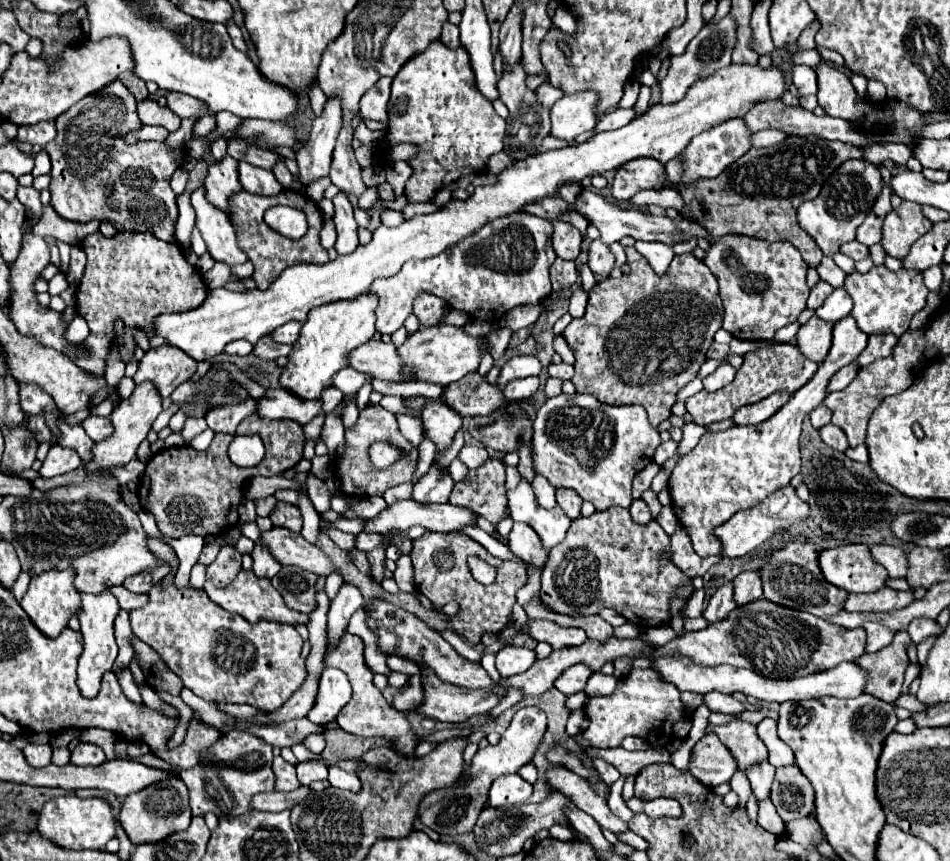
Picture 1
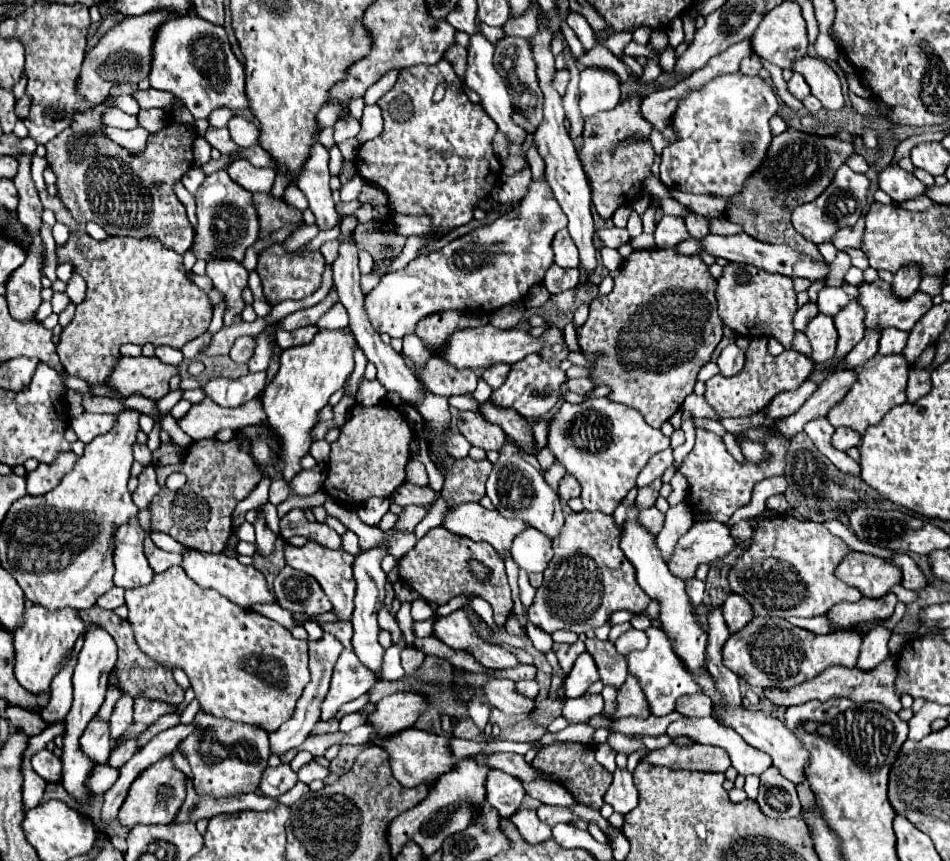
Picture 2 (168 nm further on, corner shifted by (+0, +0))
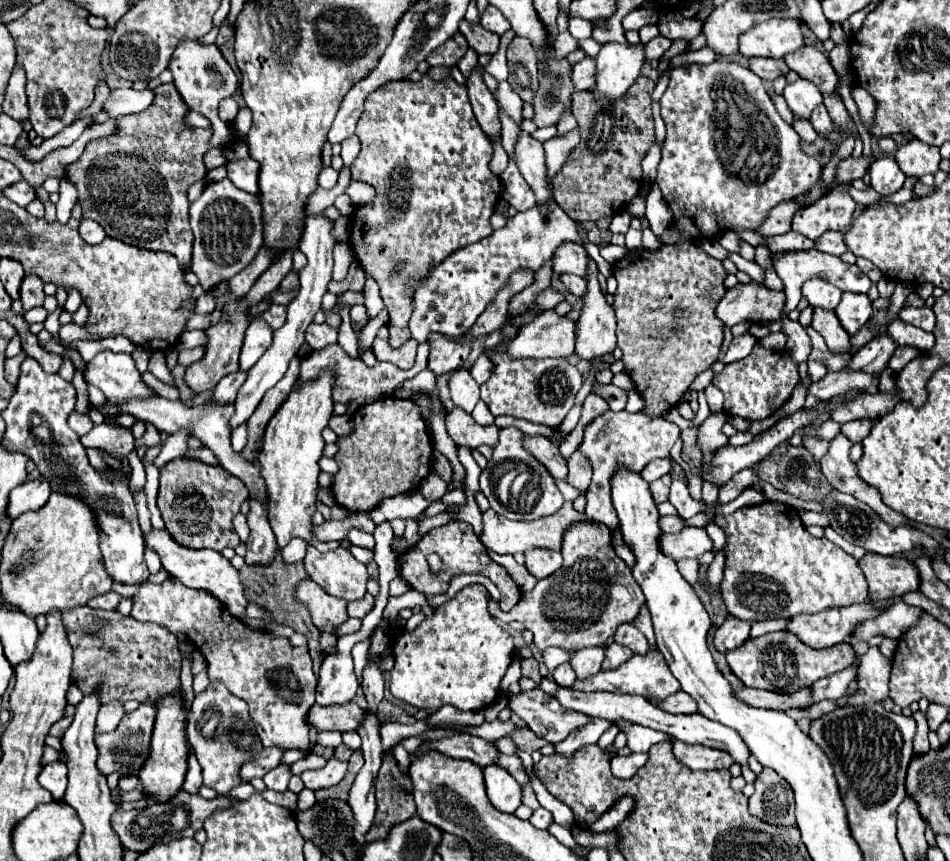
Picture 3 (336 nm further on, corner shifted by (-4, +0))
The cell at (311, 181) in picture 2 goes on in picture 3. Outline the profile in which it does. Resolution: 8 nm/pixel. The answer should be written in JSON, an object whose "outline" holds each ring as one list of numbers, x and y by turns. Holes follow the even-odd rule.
{"outline":[[321,214,315,216,307,216,305,220,305,228,303,228,303,236,301,236,301,244,299,250,307,256,307,266,299,272,299,294,297,298,287,306,287,322,283,328,275,330,273,336,273,344,269,346,269,350,259,358,259,362,247,372,247,380,243,382,243,386,237,392,237,400,235,400,235,414,233,414,233,428,245,424,249,420,249,416,255,412,255,408,259,406,261,398,265,396,265,392,269,388,273,388,285,374,291,358,297,354,299,346,305,342,305,330,307,326,313,322,315,312,321,308,321,298,327,292,327,284,331,282,331,270,333,270,333,256,331,250,335,246,335,240,331,238,331,230,333,230,333,222,323,218]]}

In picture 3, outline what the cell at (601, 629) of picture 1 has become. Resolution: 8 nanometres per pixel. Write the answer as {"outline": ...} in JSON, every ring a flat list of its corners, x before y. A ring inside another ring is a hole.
{"outline":[[613,642,611,649,607,648,606,650,606,658,602,662,601,669,609,670,617,668,621,666,623,662,627,662,631,656,633,656,633,652,631,652,627,646,621,646,621,644]]}

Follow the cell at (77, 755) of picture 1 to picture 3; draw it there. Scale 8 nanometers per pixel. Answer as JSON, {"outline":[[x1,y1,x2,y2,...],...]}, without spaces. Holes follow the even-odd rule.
{"outline":[[103,704,97,714,97,728,95,732,113,732,123,718,125,710,123,704]]}

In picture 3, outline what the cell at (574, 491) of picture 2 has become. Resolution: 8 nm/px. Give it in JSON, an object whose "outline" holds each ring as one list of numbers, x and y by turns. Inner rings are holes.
{"outline":[[573,452,569,458,569,476,567,482,571,486,575,486,577,490,587,490,591,484,591,468,589,468,589,460,585,460,585,456,581,456,581,452]]}

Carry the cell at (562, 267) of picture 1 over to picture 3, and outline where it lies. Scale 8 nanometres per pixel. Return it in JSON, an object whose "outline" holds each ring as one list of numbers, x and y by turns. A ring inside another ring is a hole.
{"outline":[[563,274,563,276,561,276,561,282,565,284,565,288,567,288,573,296,583,296,583,294,585,294,585,288,587,288,585,278,575,276,575,274]]}

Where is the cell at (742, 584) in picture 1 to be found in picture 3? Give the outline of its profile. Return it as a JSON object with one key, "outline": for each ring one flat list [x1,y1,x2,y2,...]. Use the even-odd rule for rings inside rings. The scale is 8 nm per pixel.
{"outline":[[727,616,725,624,719,626,713,636,713,646,723,654,733,648,739,648,749,638,749,630,751,630,749,622,743,622,735,616]]}

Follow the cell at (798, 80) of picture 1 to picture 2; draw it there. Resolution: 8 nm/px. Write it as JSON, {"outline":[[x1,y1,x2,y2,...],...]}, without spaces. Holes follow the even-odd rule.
{"outline":[[793,74,793,78,787,82,787,88,789,88,789,92,795,96,795,98,799,98,799,100,803,100,805,96,809,96,811,94,811,90,809,90,809,84,805,82,805,78,801,76,801,74]]}

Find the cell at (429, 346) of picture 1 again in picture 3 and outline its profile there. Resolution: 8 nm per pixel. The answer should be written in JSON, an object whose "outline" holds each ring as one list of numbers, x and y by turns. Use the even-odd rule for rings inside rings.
{"outline":[[547,310,535,316,529,324,521,326,519,334,507,344,511,358,567,358,575,350,575,322,559,316,555,310]]}

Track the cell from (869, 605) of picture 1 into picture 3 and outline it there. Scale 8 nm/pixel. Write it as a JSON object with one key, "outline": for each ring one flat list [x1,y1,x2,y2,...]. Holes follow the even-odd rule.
{"outline":[[865,602,843,608,829,608,819,614,797,614,787,620,785,632,791,632,811,648,829,648,849,638,859,622,875,618,881,612,883,610,873,610]]}

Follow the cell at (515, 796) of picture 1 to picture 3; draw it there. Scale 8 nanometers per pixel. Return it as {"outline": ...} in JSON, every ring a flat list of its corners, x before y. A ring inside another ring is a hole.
{"outline":[[497,764,483,768,483,774,491,804,501,812,513,814,521,804,521,786,517,784,517,780]]}

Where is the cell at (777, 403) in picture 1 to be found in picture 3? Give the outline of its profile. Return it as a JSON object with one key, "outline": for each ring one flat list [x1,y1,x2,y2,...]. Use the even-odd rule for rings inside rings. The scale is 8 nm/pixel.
{"outline":[[845,370,845,372,827,372,827,376,821,382,811,384,809,390,819,400,829,400,833,396,847,394,847,392,875,394,877,384,879,384,879,376,867,374,867,372,847,372]]}

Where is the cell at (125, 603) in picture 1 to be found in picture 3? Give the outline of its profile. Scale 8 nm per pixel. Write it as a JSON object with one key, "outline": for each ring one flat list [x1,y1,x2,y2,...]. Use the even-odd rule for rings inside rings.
{"outline":[[107,592,107,594,95,596,93,600,89,600,87,606,91,606,91,608,101,608,101,610,115,610,119,602,121,602,121,596,119,596,119,594]]}

